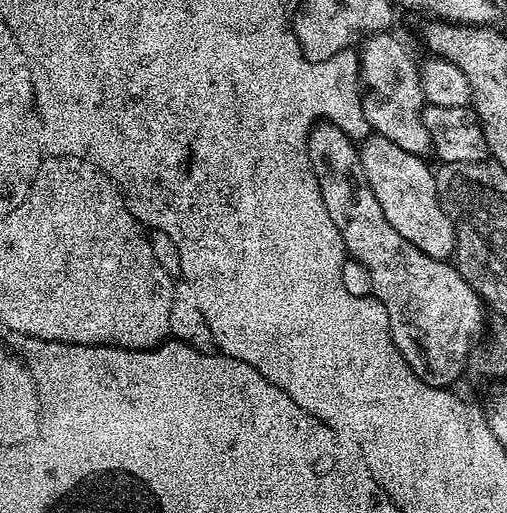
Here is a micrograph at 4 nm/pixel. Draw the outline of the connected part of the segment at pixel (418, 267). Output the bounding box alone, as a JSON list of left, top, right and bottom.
[310,124,488,387]

